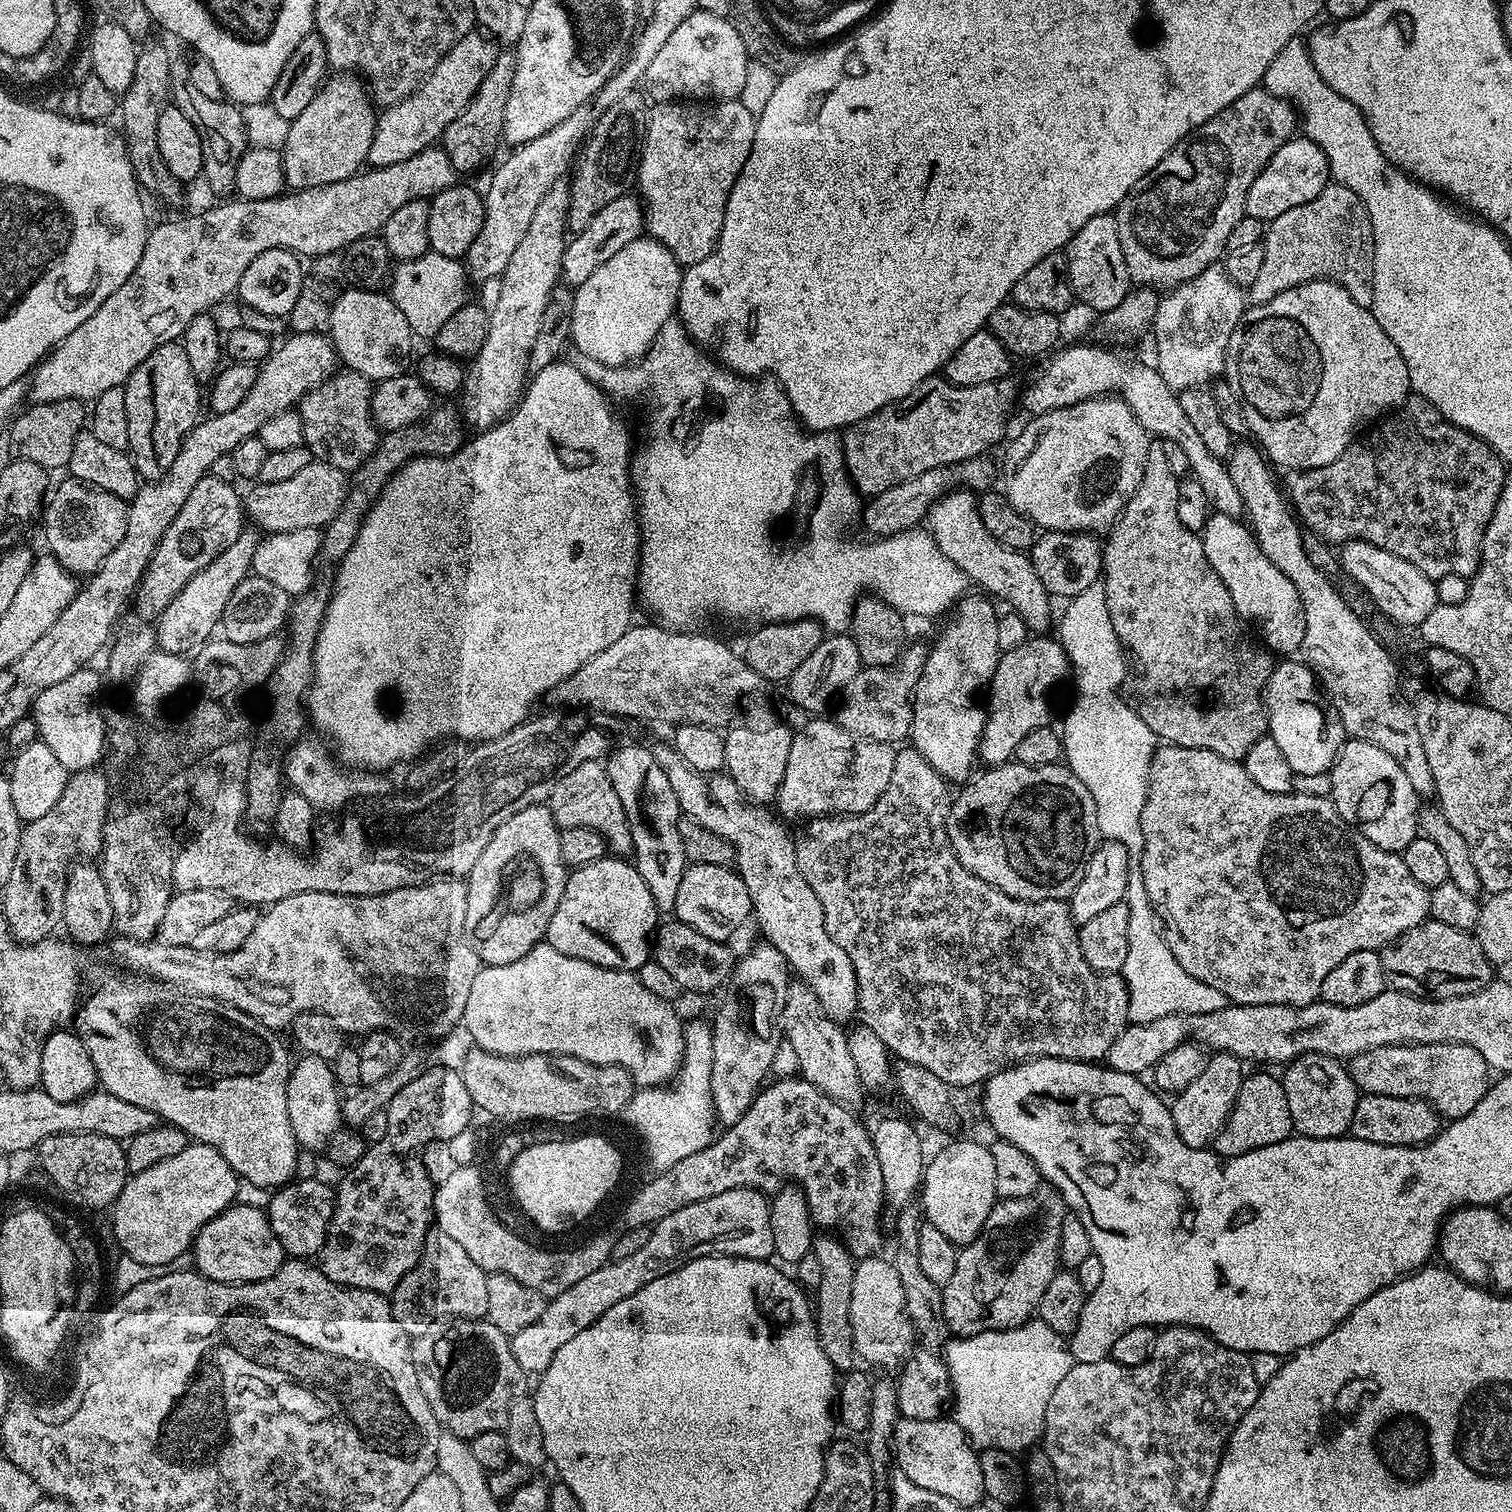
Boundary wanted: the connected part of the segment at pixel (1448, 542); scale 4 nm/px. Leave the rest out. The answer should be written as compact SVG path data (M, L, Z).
M1413 395L1404 401L1401 408L1396 409L1391 418L1377 423L1367 434L1353 440L1350 447L1342 455L1334 458L1334 462L1317 468L1301 468L1289 471L1287 473L1288 484L1286 480L1286 496L1303 527L1311 535L1320 537L1329 545L1343 546L1349 540L1370 542L1382 550L1390 550L1390 554L1398 554L1398 558L1406 558L1406 562L1418 566L1418 570L1422 570L1422 574L1426 574L1432 580L1438 581L1446 574L1458 574L1465 578L1471 578L1476 575L1480 565L1480 543L1484 540L1484 532L1488 528L1488 523L1492 521L1492 512L1497 508L1497 500L1501 496L1507 471L1507 465L1484 440L1479 440L1474 434L1452 424L1430 402L1426 402L1420 396Z

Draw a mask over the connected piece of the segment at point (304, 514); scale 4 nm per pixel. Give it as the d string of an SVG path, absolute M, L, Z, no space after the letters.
M314 462L310 466L305 466L299 474L284 479L283 482L257 483L255 487L256 489L246 496L247 519L257 529L271 534L307 528L323 529L340 513L344 499L348 496L350 484L342 470L329 464Z

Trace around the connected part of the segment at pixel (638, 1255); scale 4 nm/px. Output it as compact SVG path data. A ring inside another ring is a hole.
M759 1188L726 1190L722 1194L714 1194L714 1198L682 1206L682 1210L674 1210L674 1214L666 1214L666 1218L656 1221L647 1243L630 1258L611 1259L594 1270L594 1274L586 1274L586 1278L570 1286L570 1290L562 1290L562 1294L551 1297L545 1303L538 1322L526 1326L526 1330L518 1330L518 1334L510 1337L512 1353L526 1374L539 1374L550 1366L554 1354L558 1354L558 1350L562 1350L570 1338L582 1334L586 1326L598 1322L598 1318L602 1318L610 1306L622 1302L622 1298L630 1298L630 1294L638 1294L642 1286L650 1286L654 1278L662 1278L662 1274L670 1274L683 1264L703 1256L768 1260L773 1253L770 1200Z

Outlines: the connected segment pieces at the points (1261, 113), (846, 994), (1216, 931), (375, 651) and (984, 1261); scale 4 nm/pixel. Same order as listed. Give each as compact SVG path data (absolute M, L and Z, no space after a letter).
M1257 86L1250 89L1246 94L1242 94L1242 98L1230 102L1230 106L1226 106L1226 110L1214 114L1214 118L1210 118L1210 122L1202 122L1202 126L1196 128L1190 139L1178 142L1178 146L1174 146L1174 150L1170 150L1170 154L1166 154L1166 158L1162 158L1162 162L1158 162L1158 166L1154 170L1150 170L1150 174L1143 176L1138 182L1138 186L1134 186L1134 190L1130 190L1130 194L1126 194L1126 198L1122 198L1122 202L1114 209L1114 215L1118 222L1118 242L1122 242L1122 254L1126 258L1129 281L1141 288L1171 290L1176 289L1180 284L1186 283L1198 274L1202 274L1208 267L1215 265L1225 255L1230 230L1234 230L1234 226L1238 226L1238 222L1246 214L1244 210L1246 194L1250 194L1250 186L1254 186L1254 178L1258 178L1258 174L1264 169L1266 162L1270 162L1270 158L1274 158L1276 151L1287 140L1293 139L1297 132L1298 113L1295 107L1289 104L1287 100L1270 94L1267 88Z
M668 742L655 745L652 753L658 760L658 766L662 766L662 770L666 772L666 778L670 778L670 786L674 786L674 794L678 794L681 813L687 819L698 822L698 826L706 826L706 830L730 842L734 853L735 871L740 873L742 882L746 882L754 920L760 923L760 928L765 934L763 937L788 959L789 969L795 975L796 972L800 975L797 976L799 983L810 986L810 990L814 990L814 998L818 998L822 1010L828 1017L841 1026L847 1025L858 1012L858 982L854 978L854 968L850 958L846 958L846 952L842 950L842 946L838 946L838 942L834 942L834 938L830 938L826 930L822 902L818 902L818 894L810 890L806 878L802 878L802 870L798 870L796 841L793 833L788 833L783 828L785 825L765 805L755 804L753 800L748 800L746 794L742 794L742 790L738 790L736 783L726 774L694 771L684 763L684 759Z
M1170 743L1157 747L1156 753L1152 756L1152 765L1148 775L1146 806L1142 806L1142 822L1140 825L1142 826L1144 848L1138 857L1138 863L1140 863L1138 864L1138 870L1142 874L1142 882L1146 886L1146 894L1150 894L1150 902L1153 908L1165 921L1168 919L1176 927L1177 934L1180 935L1181 944L1177 943L1172 949L1174 958L1178 958L1178 962L1182 966L1182 970L1186 970L1186 974L1198 978L1198 982L1202 982L1206 986L1214 986L1214 990L1222 990L1222 994L1233 1004L1281 1004L1282 1006L1294 1006L1297 1008L1298 1006L1317 1003L1320 1000L1322 981L1326 978L1326 974L1330 974L1330 970L1334 970L1334 966L1338 966L1338 962L1342 962L1342 958L1350 958L1350 954L1358 954L1358 950L1370 950L1371 952L1383 950L1389 944L1393 944L1395 940L1400 939L1402 934L1406 934L1412 928L1423 924L1430 916L1428 910L1429 889L1423 888L1410 874L1410 870L1406 870L1406 862L1403 855L1398 852L1387 852L1378 846L1374 846L1374 842L1370 842L1370 838L1366 838L1361 834L1359 828L1345 822L1342 814L1338 814L1338 810L1334 807L1329 797L1312 796L1310 793L1296 791L1287 792L1286 794L1270 794L1270 790L1262 790L1262 786L1256 785L1254 778L1250 778L1250 774L1246 774L1241 761L1222 758L1222 754L1214 754L1214 750L1178 746Z
M557 362L534 373L531 379L527 381L526 387L512 411L493 428L488 428L485 432L476 432L473 435L473 440L465 439L454 454L449 456L417 456L415 460L407 460L388 479L388 485L380 491L379 498L372 503L368 513L360 521L360 529L354 538L354 542L348 548L344 557L340 559L339 565L335 569L335 572L337 571L336 585L334 583L331 585L328 609L324 611L324 621L316 638L316 648L312 651L312 687L308 689L306 697L307 719L308 716L312 719L313 726L321 732L319 735L325 741L333 740L336 743L336 748L334 747L335 755L345 765L356 770L388 770L384 768L390 767L391 764L402 763L401 765L403 765L405 762L411 762L423 756L429 748L445 740L483 742L498 738L529 719L530 713L533 711L533 709L531 710L532 703L539 696L541 698L547 697L551 688L558 686L558 682L570 678L570 674L574 674L574 670L578 670L586 662L590 662L590 658L594 658L594 654L606 650L606 646L618 642L618 638L622 638L622 634L626 634L626 630L633 627L632 600L634 604L638 596L638 569L640 566L638 500L636 496L635 498L632 497L634 487L629 476L629 460L634 455L634 441L632 442L632 436L628 433L623 418L612 409L614 407L613 401L605 396L598 386L594 386L592 376L585 374L579 367L576 369L574 365L564 363Z
M1041 1186L1026 1198L997 1199L990 1210L990 1218L986 1218L982 1226L981 1235L959 1249L954 1275L950 1277L950 1282L942 1286L944 1317L953 1337L1016 1328L1033 1319L1042 1302L1042 1293L1046 1291L1046 1286L1050 1286L1050 1278L1054 1278L1058 1271L1060 1235L1065 1215L1065 1202L1051 1186Z

